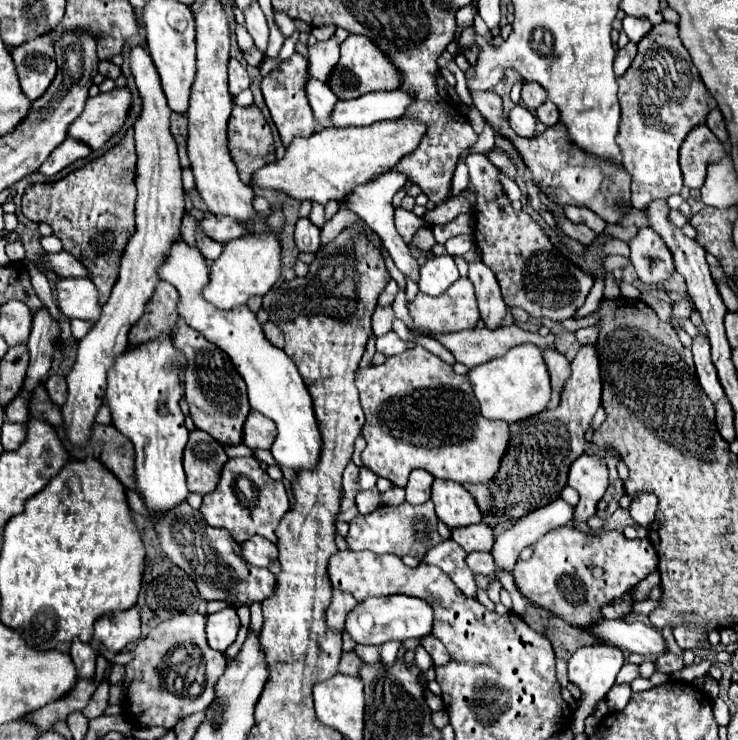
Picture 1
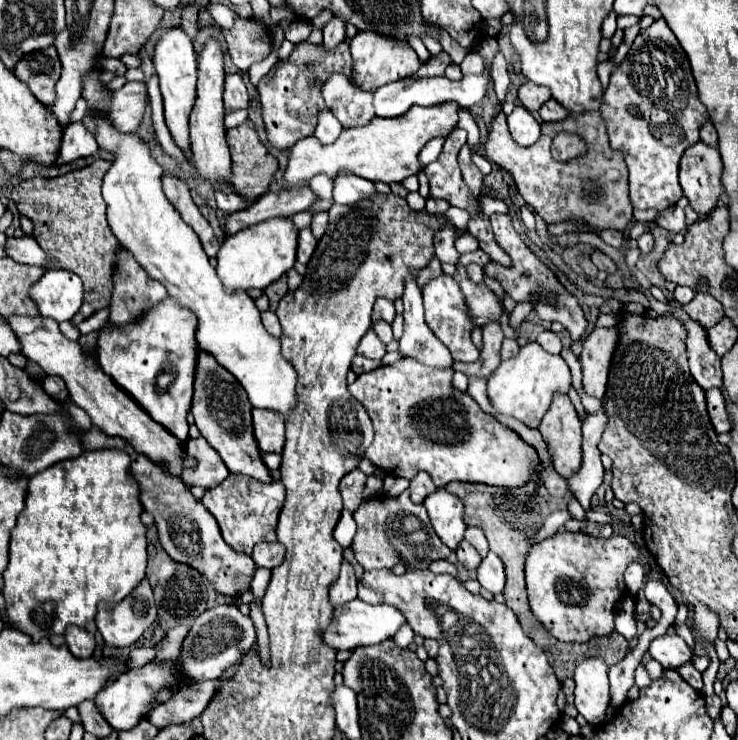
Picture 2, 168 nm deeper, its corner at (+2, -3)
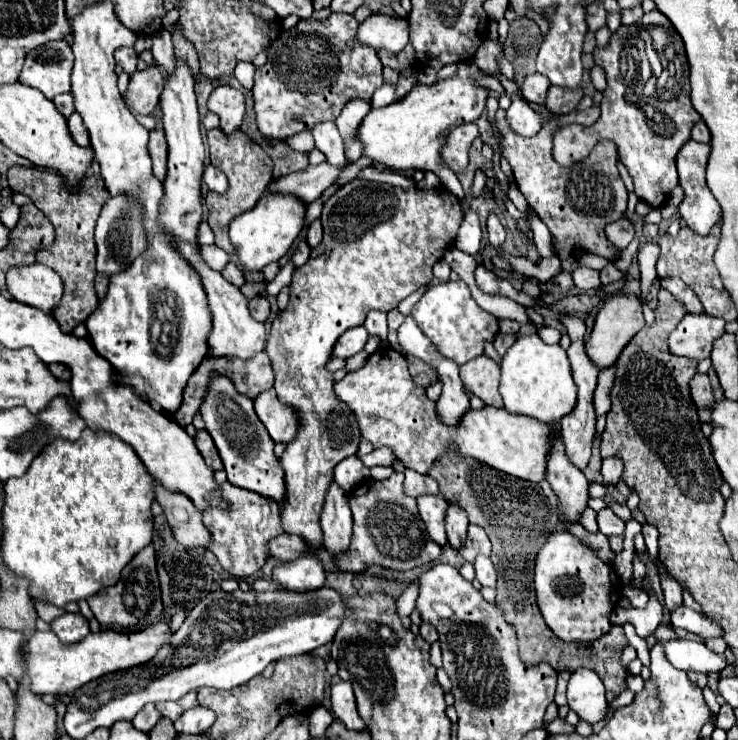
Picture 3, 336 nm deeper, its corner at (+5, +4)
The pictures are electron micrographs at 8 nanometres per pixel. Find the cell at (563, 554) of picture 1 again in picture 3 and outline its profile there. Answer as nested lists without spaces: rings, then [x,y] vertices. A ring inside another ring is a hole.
[[[555,530],[545,540],[543,548],[539,550],[535,558],[535,594],[537,594],[537,606],[545,618],[545,624],[553,630],[553,634],[565,642],[591,642],[601,638],[611,628],[611,612],[617,606],[617,600],[621,598],[621,580],[615,574],[613,566],[599,558],[597,550],[589,544],[583,544],[579,538],[575,538],[567,530]]]

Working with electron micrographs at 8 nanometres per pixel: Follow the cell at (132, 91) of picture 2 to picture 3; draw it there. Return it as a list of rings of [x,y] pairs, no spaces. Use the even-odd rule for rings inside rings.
[[[157,66],[147,68],[143,72],[137,70],[137,72],[131,74],[127,92],[123,94],[125,106],[131,112],[147,116],[157,106],[161,90],[163,90],[163,76],[161,76],[161,72],[159,72]]]

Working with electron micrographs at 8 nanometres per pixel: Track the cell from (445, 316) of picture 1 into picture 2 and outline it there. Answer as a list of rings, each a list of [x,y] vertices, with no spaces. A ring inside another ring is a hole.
[[[466,279],[460,285],[462,285],[462,293],[466,295],[466,303],[474,323],[484,327],[490,321],[500,321],[504,313],[502,301],[484,283],[472,283],[470,279]]]

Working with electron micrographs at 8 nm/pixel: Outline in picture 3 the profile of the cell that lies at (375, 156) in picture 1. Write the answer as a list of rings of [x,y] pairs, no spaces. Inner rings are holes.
[[[459,62],[457,68],[459,70],[453,78],[439,80],[433,86],[417,84],[417,86],[411,88],[411,92],[405,98],[397,100],[395,104],[385,106],[385,108],[377,108],[377,110],[373,108],[365,116],[365,120],[361,122],[361,126],[357,130],[357,140],[363,144],[363,156],[371,158],[373,164],[383,164],[385,168],[389,168],[393,172],[403,172],[403,170],[423,170],[425,172],[425,170],[431,170],[441,178],[441,186],[445,190],[449,190],[453,196],[463,200],[465,194],[463,194],[461,182],[457,180],[457,176],[453,172],[447,172],[447,168],[443,168],[439,150],[441,150],[441,144],[443,144],[443,136],[447,136],[451,126],[455,128],[461,122],[475,122],[481,116],[481,112],[485,108],[485,100],[487,100],[487,90],[481,88],[479,84],[475,84],[475,80],[473,80],[473,76],[477,72],[481,72],[475,62]]]

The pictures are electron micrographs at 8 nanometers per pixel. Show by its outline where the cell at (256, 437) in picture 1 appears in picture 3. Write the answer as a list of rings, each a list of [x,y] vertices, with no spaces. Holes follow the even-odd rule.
[[[265,390],[255,398],[255,412],[267,428],[273,442],[291,442],[295,438],[295,412],[279,404],[275,390]]]

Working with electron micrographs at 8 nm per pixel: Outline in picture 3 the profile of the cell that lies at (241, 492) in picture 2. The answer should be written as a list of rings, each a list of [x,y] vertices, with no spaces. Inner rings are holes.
[[[223,482],[217,490],[213,490],[211,500],[221,500],[225,502],[223,506],[207,506],[203,510],[203,522],[209,528],[211,536],[213,536],[213,544],[209,544],[209,550],[217,556],[219,564],[233,576],[245,578],[251,576],[253,572],[257,572],[265,560],[267,560],[267,540],[271,540],[271,536],[279,536],[283,530],[279,528],[279,504],[271,498],[265,498],[257,492],[233,486],[229,482]]]

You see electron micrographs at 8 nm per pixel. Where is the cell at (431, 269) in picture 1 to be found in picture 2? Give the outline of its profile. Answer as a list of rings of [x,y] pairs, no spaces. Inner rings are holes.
[[[440,275],[438,279],[432,279],[424,287],[424,313],[426,313],[426,323],[432,329],[432,333],[450,349],[452,357],[456,361],[474,361],[478,359],[478,349],[474,347],[470,333],[476,327],[468,315],[466,299],[460,291],[460,285],[450,277],[450,275]]]

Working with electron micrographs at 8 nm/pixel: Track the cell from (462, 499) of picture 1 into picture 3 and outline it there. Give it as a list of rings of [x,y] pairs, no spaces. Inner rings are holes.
[[[423,494],[417,498],[419,514],[431,534],[431,538],[445,546],[447,544],[447,532],[445,532],[445,514],[447,514],[447,500],[443,500],[441,494]]]

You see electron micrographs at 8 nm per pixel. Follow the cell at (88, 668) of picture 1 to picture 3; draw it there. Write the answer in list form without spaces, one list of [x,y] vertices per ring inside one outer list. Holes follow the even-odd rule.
[[[65,612],[63,616],[51,622],[51,630],[59,636],[61,642],[73,644],[73,642],[81,642],[89,634],[89,622],[81,614]]]

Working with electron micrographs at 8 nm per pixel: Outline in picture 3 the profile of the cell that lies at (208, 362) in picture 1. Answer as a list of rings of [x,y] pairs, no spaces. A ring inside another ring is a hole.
[[[211,374],[207,382],[207,394],[203,398],[199,412],[225,464],[227,480],[239,488],[247,488],[263,496],[271,496],[277,502],[283,500],[283,470],[279,468],[279,460],[273,454],[275,442],[267,436],[263,424],[259,424],[253,410],[253,400],[237,392],[229,376]]]

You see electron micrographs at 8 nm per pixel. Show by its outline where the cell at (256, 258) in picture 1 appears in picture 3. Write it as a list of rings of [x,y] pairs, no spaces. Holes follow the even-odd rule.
[[[263,196],[257,206],[229,224],[229,238],[235,248],[237,262],[243,270],[259,272],[271,262],[279,262],[305,226],[305,204],[291,200],[291,196]]]

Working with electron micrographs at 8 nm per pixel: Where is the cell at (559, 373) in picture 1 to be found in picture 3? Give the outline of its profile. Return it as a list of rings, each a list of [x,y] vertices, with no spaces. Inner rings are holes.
[[[549,422],[549,428],[551,428],[551,450],[547,456],[547,482],[559,496],[565,518],[575,522],[577,512],[579,510],[583,512],[583,508],[587,508],[589,482],[585,474],[577,466],[573,466],[573,462],[567,458],[559,424]]]

